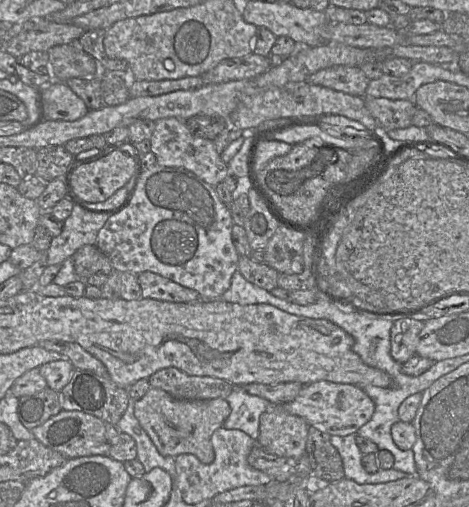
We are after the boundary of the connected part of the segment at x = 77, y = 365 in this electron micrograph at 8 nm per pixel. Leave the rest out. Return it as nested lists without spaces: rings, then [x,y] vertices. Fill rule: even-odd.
[[[47,340],[37,346],[65,356],[75,369],[91,371],[103,378],[109,378],[105,365],[77,343]]]

